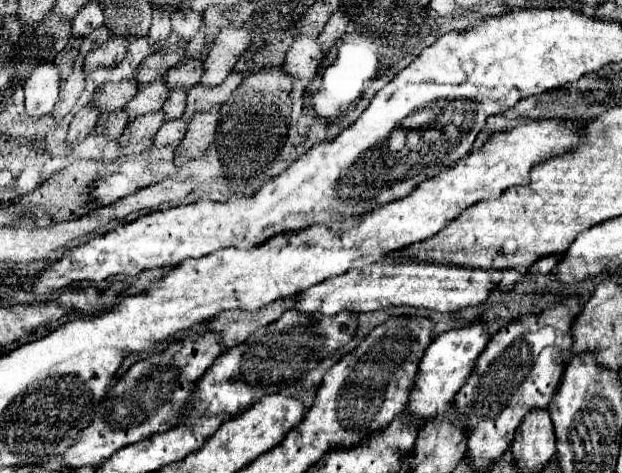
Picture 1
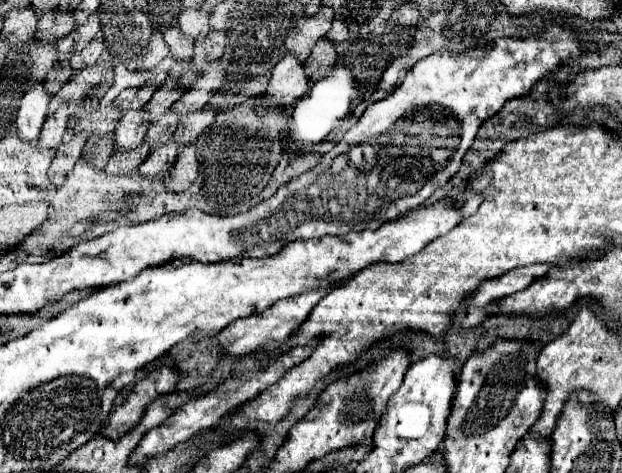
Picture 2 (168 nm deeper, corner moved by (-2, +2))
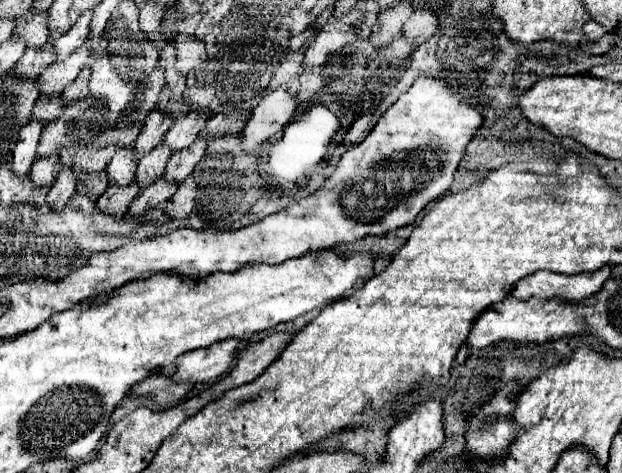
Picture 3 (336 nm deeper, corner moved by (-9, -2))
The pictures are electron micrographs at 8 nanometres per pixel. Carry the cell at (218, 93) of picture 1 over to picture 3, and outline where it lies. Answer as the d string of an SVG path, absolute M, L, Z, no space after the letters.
M197 138L191 148L185 148L183 152L175 152L169 162L167 162L167 170L165 170L165 176L167 180L173 180L173 182L183 182L195 168L195 164L203 158L205 154L205 148L207 148L207 140L203 138Z

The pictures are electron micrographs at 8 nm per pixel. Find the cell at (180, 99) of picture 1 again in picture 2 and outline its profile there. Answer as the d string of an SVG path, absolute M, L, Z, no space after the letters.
M170 108L164 116L160 116L158 122L150 124L148 134L146 134L146 138L144 138L144 140L150 144L150 152L156 150L158 146L166 144L166 142L172 138L176 126L178 126L178 120L176 120L176 112L172 112L172 108Z

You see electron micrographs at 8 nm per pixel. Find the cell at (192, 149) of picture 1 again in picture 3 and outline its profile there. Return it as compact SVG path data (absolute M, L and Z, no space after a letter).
M189 176L187 180L183 180L183 184L179 184L177 192L165 204L165 214L169 218L187 218L195 206L195 196L197 196L197 184L193 176Z

